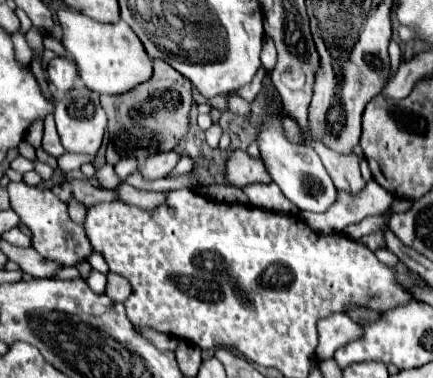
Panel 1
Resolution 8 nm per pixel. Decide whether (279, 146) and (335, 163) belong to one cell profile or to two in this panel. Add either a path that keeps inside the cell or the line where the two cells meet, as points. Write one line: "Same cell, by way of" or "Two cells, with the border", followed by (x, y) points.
Two cells, with the border (305, 143), (317, 152), (337, 189)

